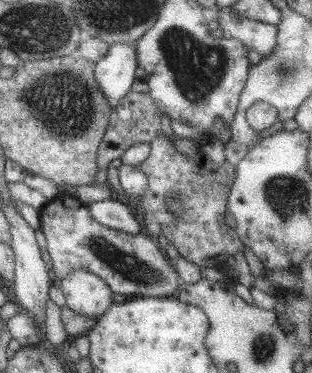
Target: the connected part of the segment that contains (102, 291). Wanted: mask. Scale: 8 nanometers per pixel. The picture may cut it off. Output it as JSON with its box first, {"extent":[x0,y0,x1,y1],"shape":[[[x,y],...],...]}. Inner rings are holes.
{"extent":[55,270,118,318],"shape":[[[74,270],[55,281],[66,300],[65,306],[75,314],[98,318],[118,298],[104,280],[85,270]]]}

